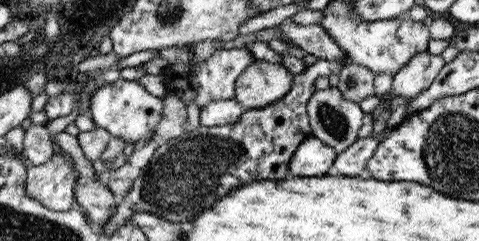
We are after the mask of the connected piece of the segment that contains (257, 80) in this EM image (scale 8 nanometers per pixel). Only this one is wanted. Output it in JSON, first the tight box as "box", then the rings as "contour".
{"box":[233,61,292,110],"contour":[[[252,61],[234,81],[233,99],[244,110],[268,106],[288,92],[292,78],[279,62]]]}

